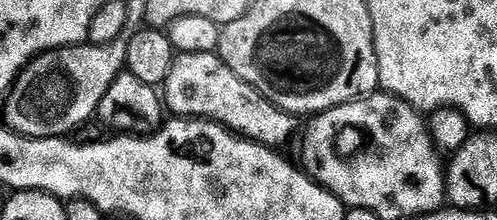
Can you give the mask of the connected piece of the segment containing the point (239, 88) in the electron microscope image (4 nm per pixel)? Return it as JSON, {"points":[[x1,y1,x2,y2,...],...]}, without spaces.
{"points":[[181,53,162,86,162,100,169,114,180,119,214,121,258,145,281,147,296,129,297,118,270,103,250,87,216,53]]}

